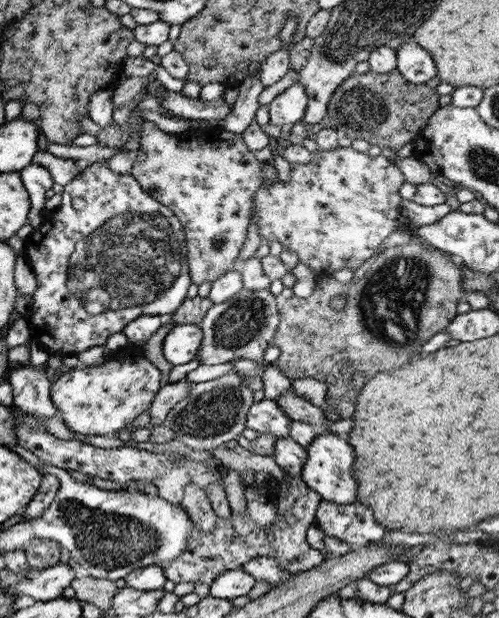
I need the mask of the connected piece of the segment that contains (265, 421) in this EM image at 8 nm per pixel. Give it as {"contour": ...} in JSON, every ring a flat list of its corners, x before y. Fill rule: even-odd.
{"contour":[[274,400,254,402,247,415,246,428,261,434,274,434,276,438,291,438,290,424,293,421,279,408]]}

